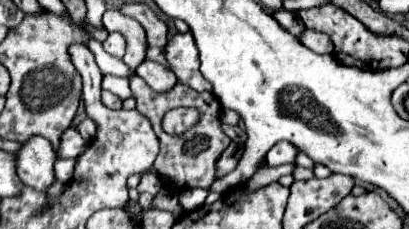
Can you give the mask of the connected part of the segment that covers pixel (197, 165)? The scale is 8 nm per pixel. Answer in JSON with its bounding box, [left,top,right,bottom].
[130,77,230,191]

